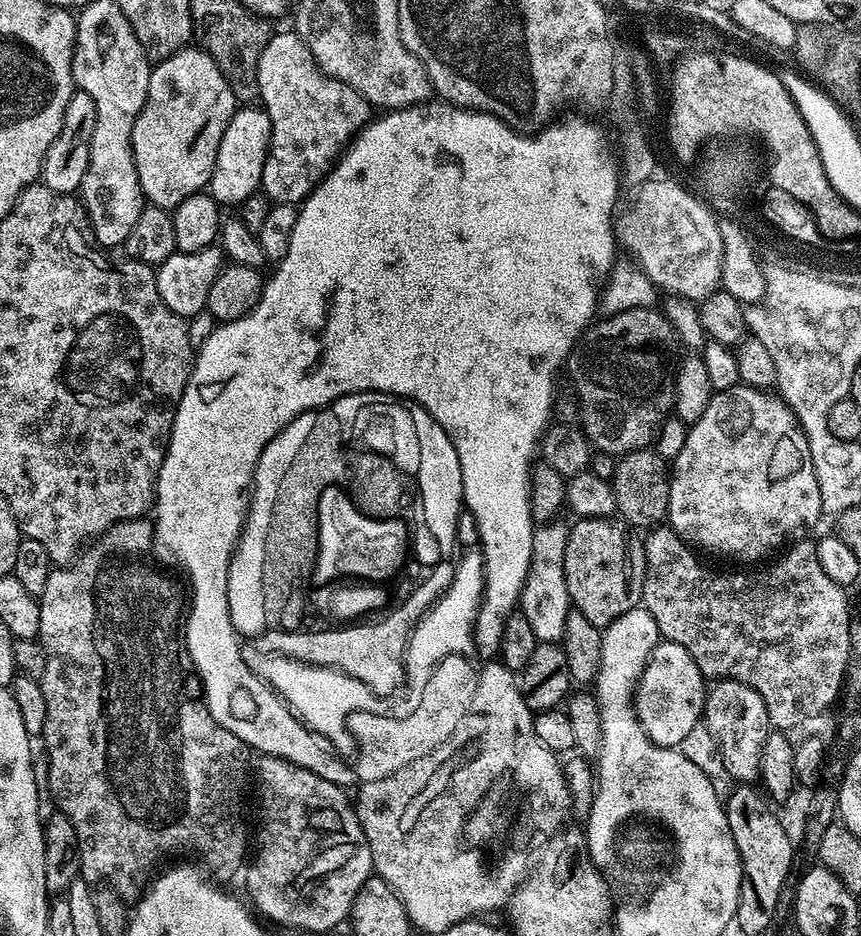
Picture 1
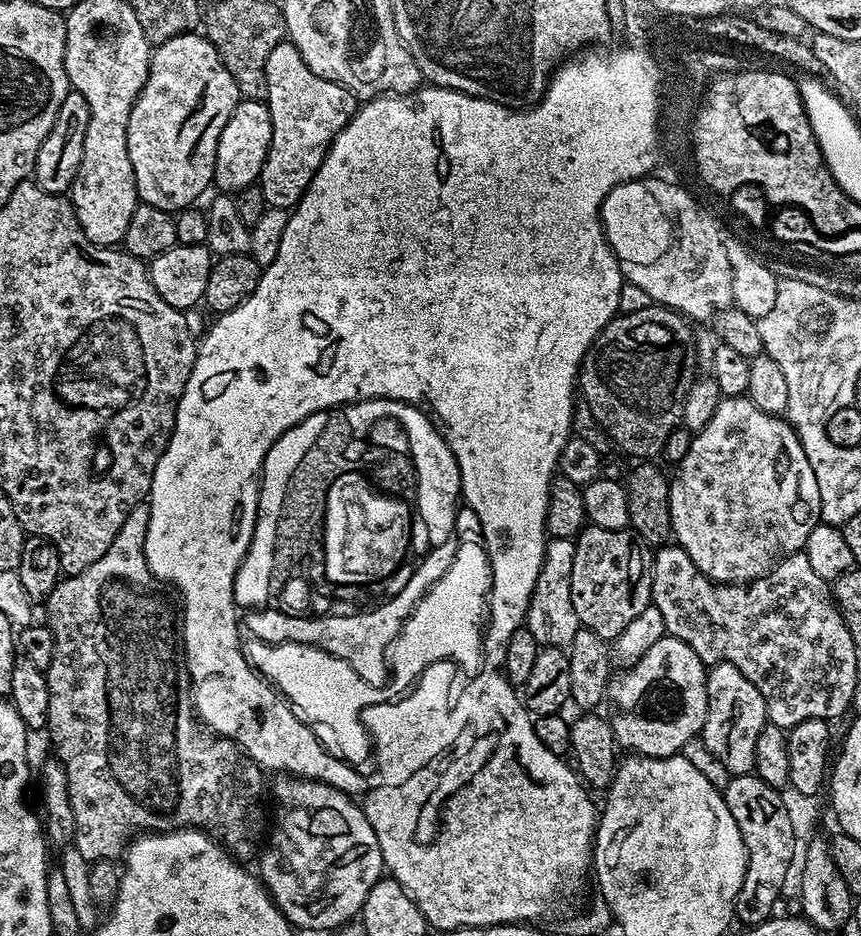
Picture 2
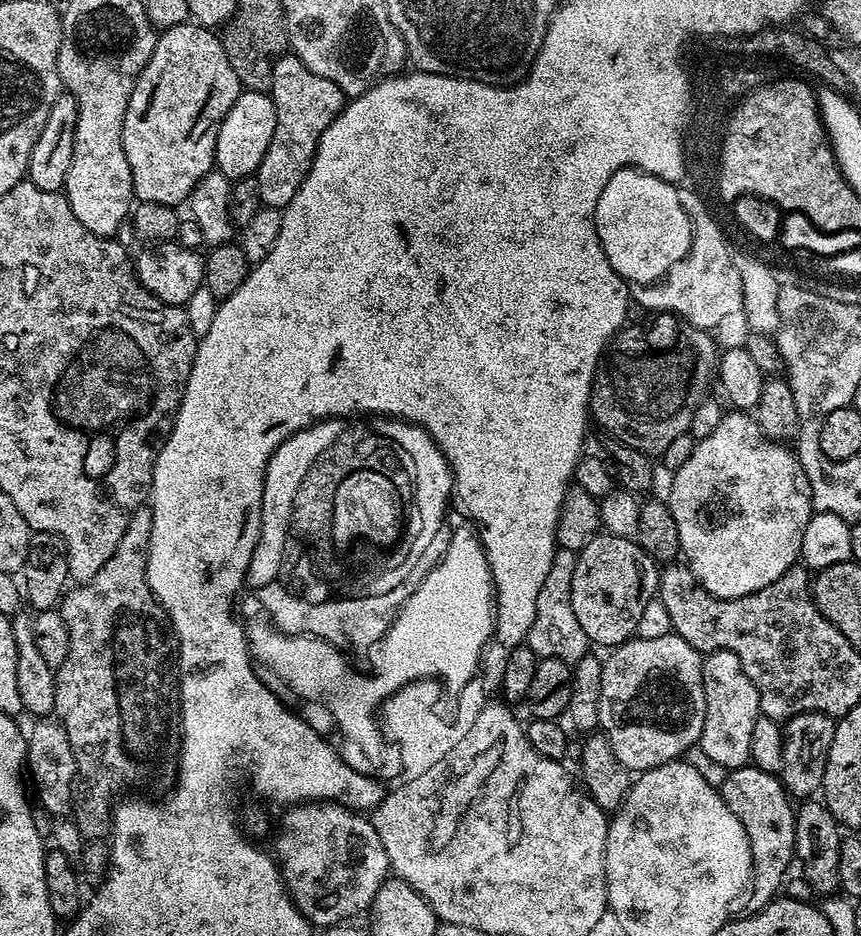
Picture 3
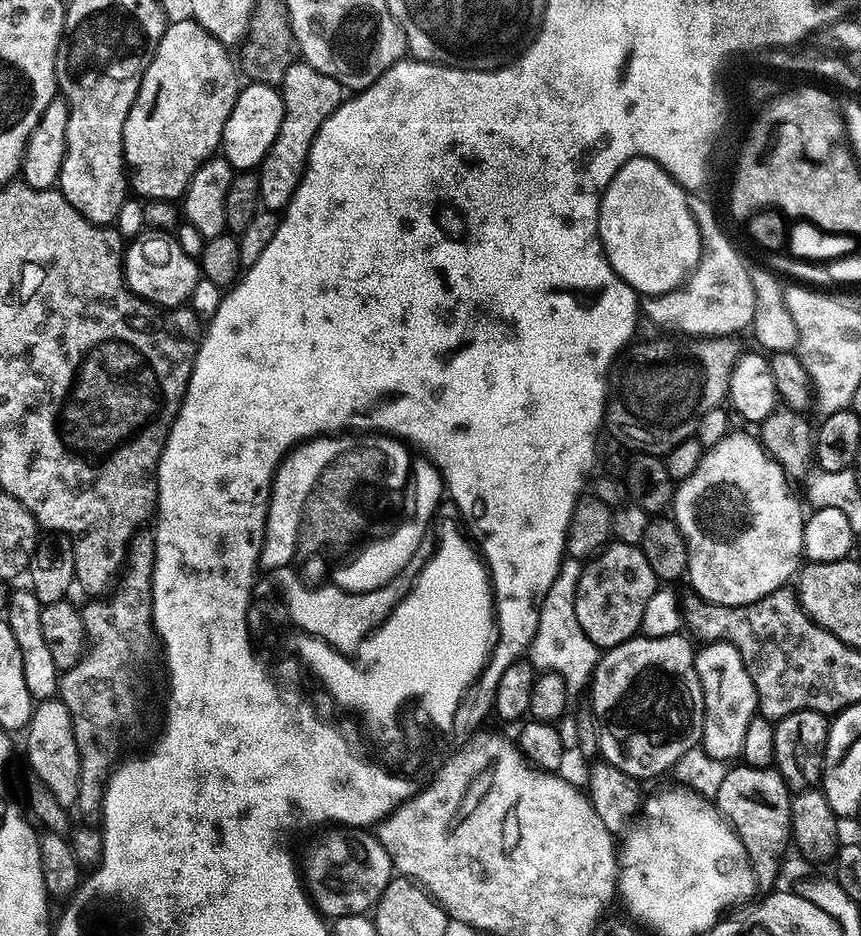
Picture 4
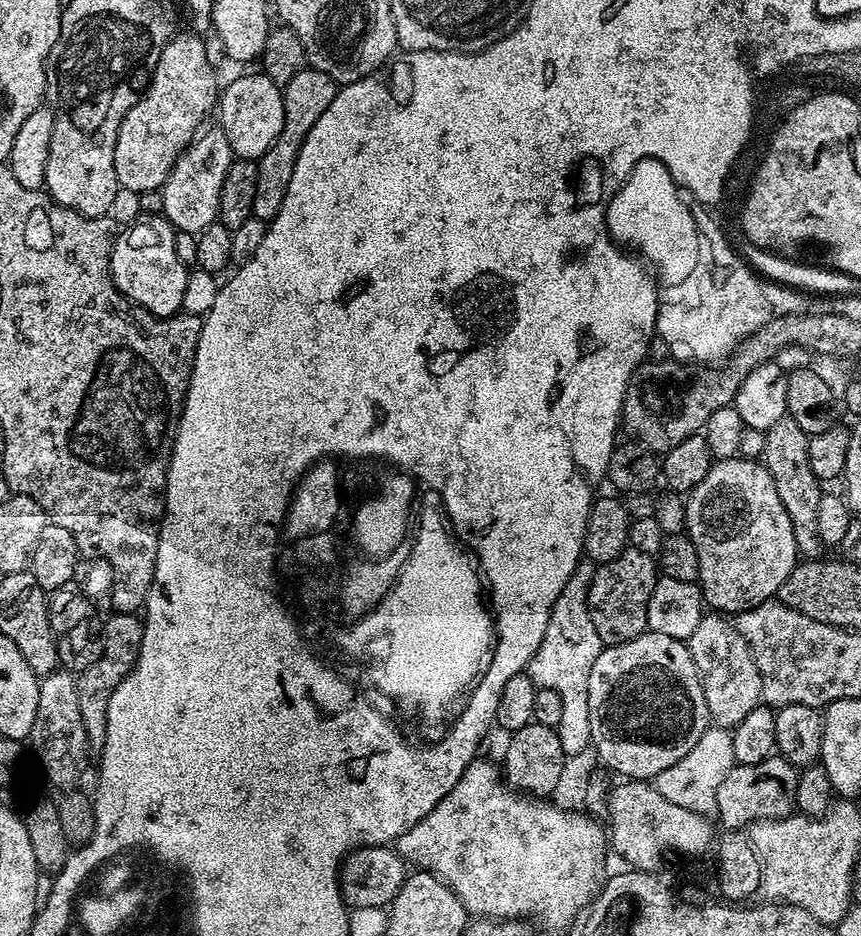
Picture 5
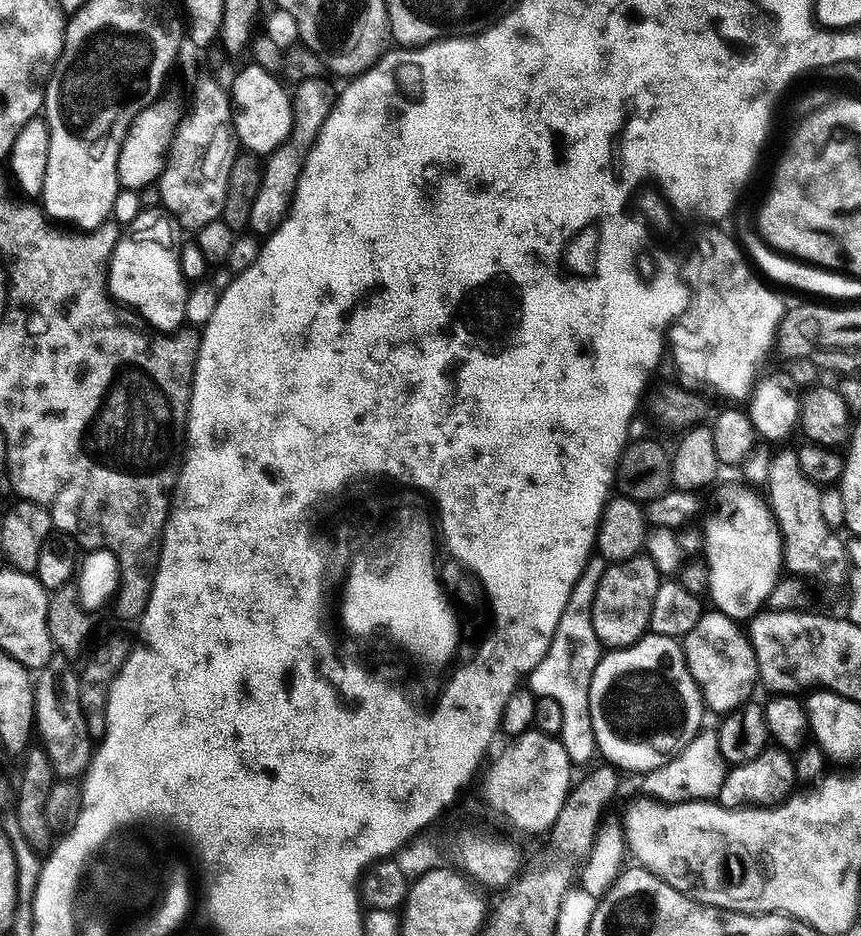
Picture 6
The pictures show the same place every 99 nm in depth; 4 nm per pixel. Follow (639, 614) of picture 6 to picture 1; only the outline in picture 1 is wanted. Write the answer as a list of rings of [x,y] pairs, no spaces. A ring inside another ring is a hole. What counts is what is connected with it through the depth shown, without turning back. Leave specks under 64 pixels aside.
[[[585,516],[575,523],[568,530],[564,563],[568,598],[573,609],[603,630],[614,618],[622,618],[622,614],[641,607],[644,546],[641,537],[620,518]]]

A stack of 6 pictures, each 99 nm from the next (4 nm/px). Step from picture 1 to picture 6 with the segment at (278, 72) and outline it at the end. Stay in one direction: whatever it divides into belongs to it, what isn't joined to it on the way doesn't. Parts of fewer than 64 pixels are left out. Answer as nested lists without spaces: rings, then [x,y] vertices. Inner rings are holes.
[[[310,78],[295,85],[292,97],[292,125],[290,134],[282,146],[278,146],[262,164],[262,186],[258,186],[258,195],[254,197],[254,206],[250,209],[248,228],[257,237],[266,238],[284,221],[290,210],[292,199],[298,186],[298,178],[302,174],[302,166],[318,138],[318,134],[329,123],[332,116],[332,105],[337,103],[338,96],[332,93],[327,79]]]

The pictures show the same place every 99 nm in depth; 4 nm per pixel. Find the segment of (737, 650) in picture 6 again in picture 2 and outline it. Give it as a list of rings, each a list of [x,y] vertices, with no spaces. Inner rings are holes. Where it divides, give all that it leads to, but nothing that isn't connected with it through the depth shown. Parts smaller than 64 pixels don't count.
[[[717,664],[708,672],[708,713],[702,739],[704,744],[726,766],[732,776],[751,773],[756,766],[754,746],[758,746],[758,734],[768,723],[766,702],[750,682],[733,664]]]

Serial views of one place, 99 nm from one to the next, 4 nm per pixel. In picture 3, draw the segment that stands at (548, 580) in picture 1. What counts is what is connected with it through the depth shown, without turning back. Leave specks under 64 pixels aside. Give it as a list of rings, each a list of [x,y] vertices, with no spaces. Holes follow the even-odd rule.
[[[565,548],[556,551],[550,562],[550,574],[546,574],[546,582],[542,582],[542,591],[538,593],[538,610],[534,610],[534,626],[530,626],[526,641],[537,658],[558,658],[574,665],[590,652],[590,641],[582,626],[578,626],[578,618],[574,618],[574,606],[570,606],[575,565],[576,553]]]

